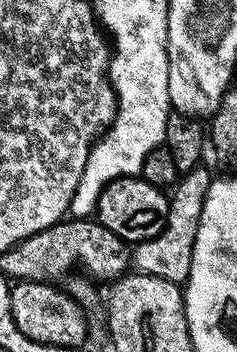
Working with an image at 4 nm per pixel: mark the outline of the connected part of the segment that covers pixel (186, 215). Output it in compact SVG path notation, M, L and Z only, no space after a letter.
M201 166L181 175L175 188L171 189L168 201L168 217L162 234L132 248L131 267L142 274L166 278L170 282L183 285L190 274L194 258L194 238L198 238L198 226L202 218L202 206L206 202L208 187L214 176Z

